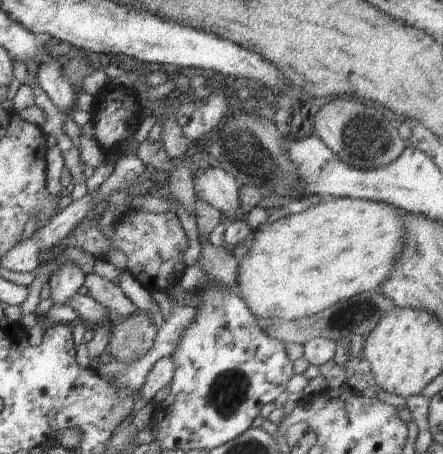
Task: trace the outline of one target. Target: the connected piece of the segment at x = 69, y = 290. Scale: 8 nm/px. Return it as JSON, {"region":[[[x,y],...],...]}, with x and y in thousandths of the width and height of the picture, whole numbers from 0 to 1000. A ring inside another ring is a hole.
{"region":[[[151,575],[135,581],[129,595],[120,597],[111,612],[115,632],[115,663],[124,672],[151,670],[151,659],[174,648],[190,628],[190,604],[167,575]]]}

